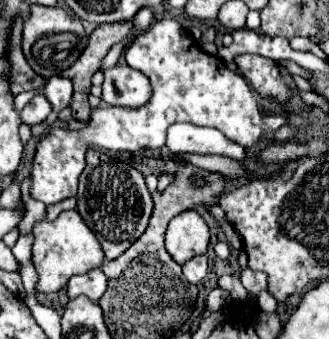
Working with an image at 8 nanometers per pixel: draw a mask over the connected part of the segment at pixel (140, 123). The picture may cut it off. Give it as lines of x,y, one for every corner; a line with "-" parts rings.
162,18
150,24
148,30
136,36
124,56
128,66
144,72
152,80
152,100
140,110
98,106
90,112
90,122
82,130
54,126
38,142
30,196
36,196
44,204
56,204
66,196
76,196
78,178
84,170
84,156
89,147
130,154
142,148
162,148
166,144
166,130
174,122
216,128
228,140
244,148
252,148
266,130
278,130
286,124
284,118
264,118
258,112
258,102
250,84
230,70
218,56
200,50
190,32
174,18

